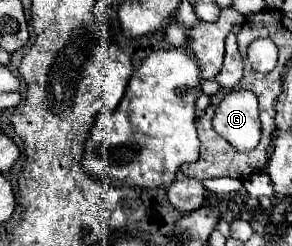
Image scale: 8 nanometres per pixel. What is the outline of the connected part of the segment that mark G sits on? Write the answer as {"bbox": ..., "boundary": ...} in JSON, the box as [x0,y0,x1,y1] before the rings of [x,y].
{"bbox":[212,90,260,150],"boundary":[[[248,90],[228,92],[214,112],[212,126],[236,150],[254,150],[260,142],[260,118],[256,96]]]}

